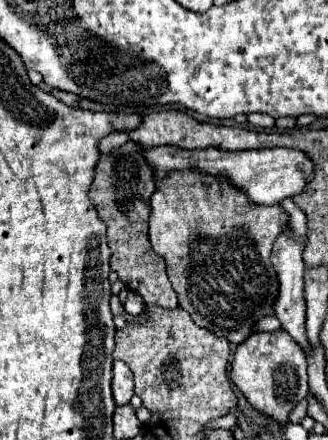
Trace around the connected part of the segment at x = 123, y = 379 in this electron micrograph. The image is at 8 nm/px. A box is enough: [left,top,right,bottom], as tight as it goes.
[112,361,134,405]

